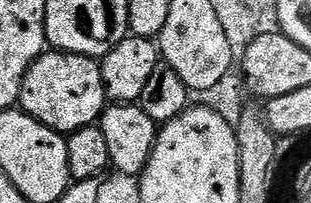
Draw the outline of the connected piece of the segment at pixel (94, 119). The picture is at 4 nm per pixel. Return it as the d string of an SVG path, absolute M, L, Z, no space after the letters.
M57 50L43 52L26 72L20 97L21 111L63 134L97 125L108 107L101 68L101 63L89 56Z

